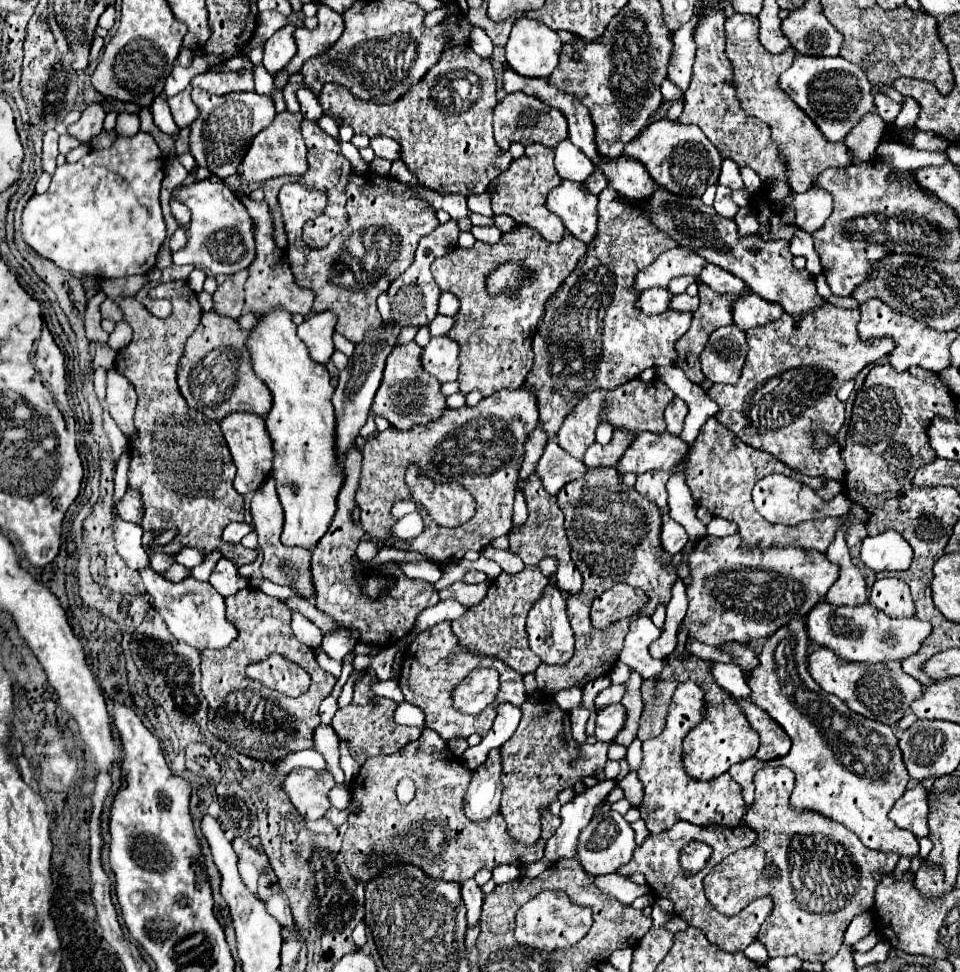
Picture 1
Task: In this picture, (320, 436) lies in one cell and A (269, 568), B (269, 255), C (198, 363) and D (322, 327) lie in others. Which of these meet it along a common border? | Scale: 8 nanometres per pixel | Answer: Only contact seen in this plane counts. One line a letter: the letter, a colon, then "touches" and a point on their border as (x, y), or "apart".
A: touches (284, 518)
B: touches (275, 308)
C: touches (256, 375)
D: touches (307, 349)

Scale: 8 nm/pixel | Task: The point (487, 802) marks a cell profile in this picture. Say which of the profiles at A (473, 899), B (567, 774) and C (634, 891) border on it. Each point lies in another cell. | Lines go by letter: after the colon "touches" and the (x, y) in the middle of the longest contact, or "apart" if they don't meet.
A: apart
B: touches (500, 780)
C: apart

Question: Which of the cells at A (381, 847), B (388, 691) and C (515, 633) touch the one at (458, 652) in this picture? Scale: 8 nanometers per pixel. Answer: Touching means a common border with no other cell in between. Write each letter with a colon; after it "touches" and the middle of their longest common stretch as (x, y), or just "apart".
A: touches (437, 733)
B: touches (401, 690)
C: touches (482, 654)

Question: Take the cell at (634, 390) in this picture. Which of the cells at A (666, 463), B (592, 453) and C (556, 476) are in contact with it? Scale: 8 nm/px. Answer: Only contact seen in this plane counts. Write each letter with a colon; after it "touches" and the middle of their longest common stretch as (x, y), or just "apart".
A: touches (649, 431)
B: touches (624, 431)
C: touches (567, 452)

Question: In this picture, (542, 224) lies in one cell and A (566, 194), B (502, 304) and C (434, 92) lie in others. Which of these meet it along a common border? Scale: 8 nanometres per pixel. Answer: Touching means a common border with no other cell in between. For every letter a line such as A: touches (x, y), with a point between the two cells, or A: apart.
A: touches (552, 211)
B: touches (541, 234)
C: touches (499, 174)

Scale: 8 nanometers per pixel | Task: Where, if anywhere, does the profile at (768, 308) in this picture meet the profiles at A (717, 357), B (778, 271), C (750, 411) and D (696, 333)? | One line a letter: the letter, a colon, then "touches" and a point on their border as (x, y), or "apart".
A: touches (738, 327)
B: touches (769, 301)
C: touches (765, 324)
D: touches (731, 307)

